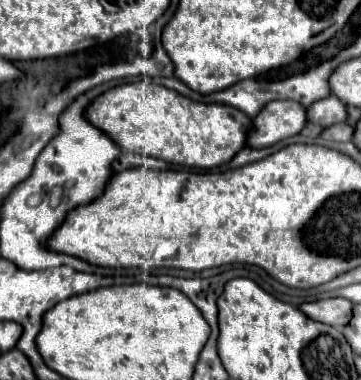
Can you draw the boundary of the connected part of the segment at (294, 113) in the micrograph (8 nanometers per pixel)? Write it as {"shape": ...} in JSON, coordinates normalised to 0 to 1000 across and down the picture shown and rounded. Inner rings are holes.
{"shape":[[[756,263],[701,311],[701,342],[684,358],[690,389],[756,384],[773,368],[817,358],[850,326],[845,284],[812,263]]]}

